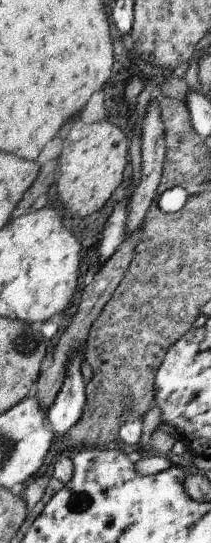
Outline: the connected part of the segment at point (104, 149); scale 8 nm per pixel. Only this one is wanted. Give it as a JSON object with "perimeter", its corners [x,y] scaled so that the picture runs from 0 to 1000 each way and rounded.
{"perimeter":[[[502,219],[450,228],[346,228],[270,291],[284,313],[270,330],[275,365],[318,390],[365,401],[403,401],[493,383],[545,346],[588,330],[583,315],[611,298],[611,260],[611,250],[592,250],[545,228]]]}

